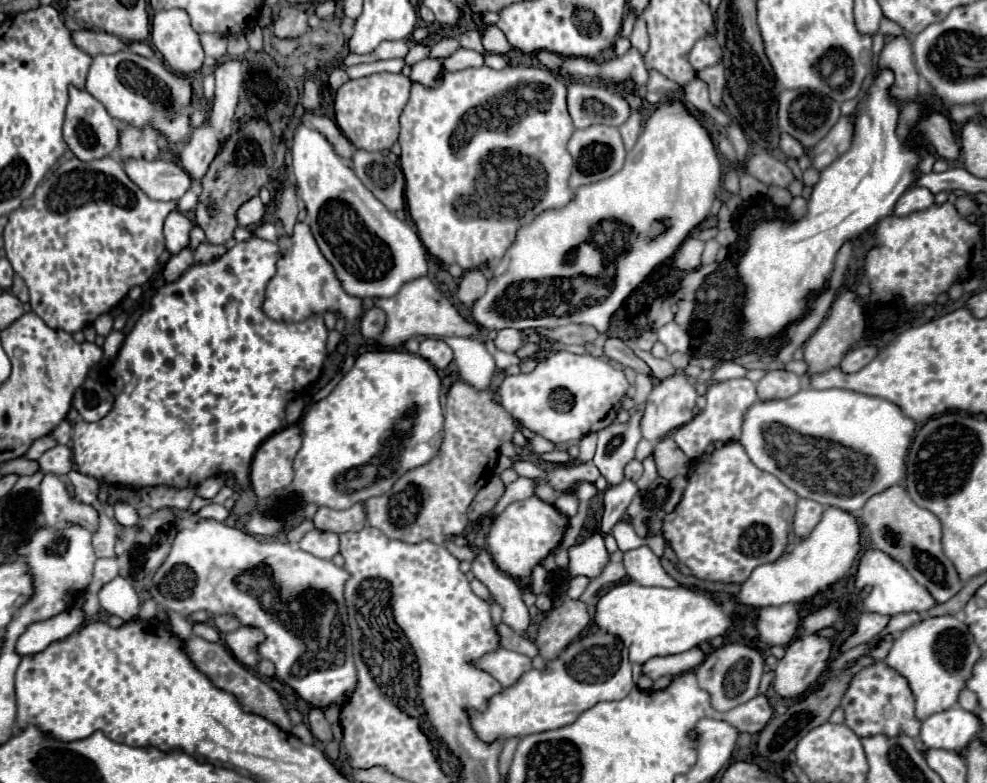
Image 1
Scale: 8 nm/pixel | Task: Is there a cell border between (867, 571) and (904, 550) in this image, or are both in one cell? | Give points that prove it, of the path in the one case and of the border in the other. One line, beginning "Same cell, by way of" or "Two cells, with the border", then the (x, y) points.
Two cells, with the border (870, 548), (880, 550), (880, 552), (891, 556), (892, 560), (900, 562), (910, 572), (912, 578), (930, 592), (933, 599), (937, 600), (937, 603)

